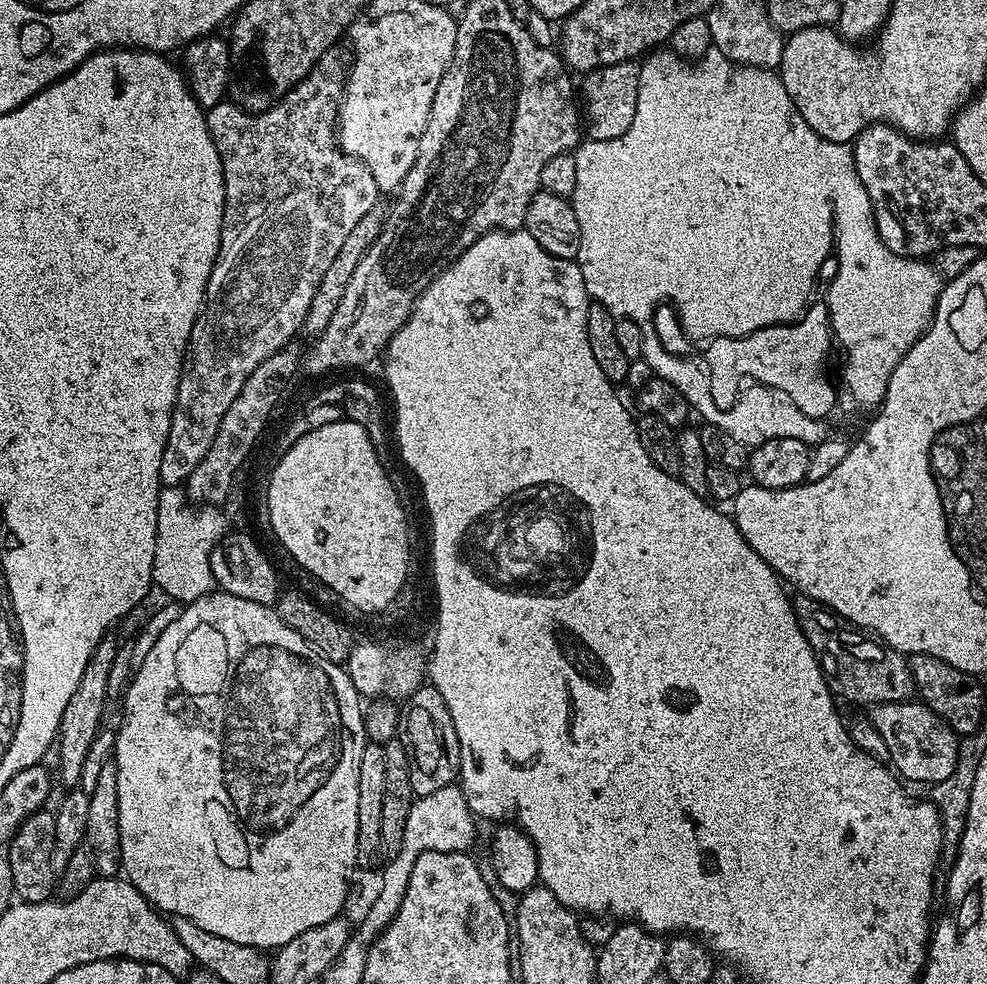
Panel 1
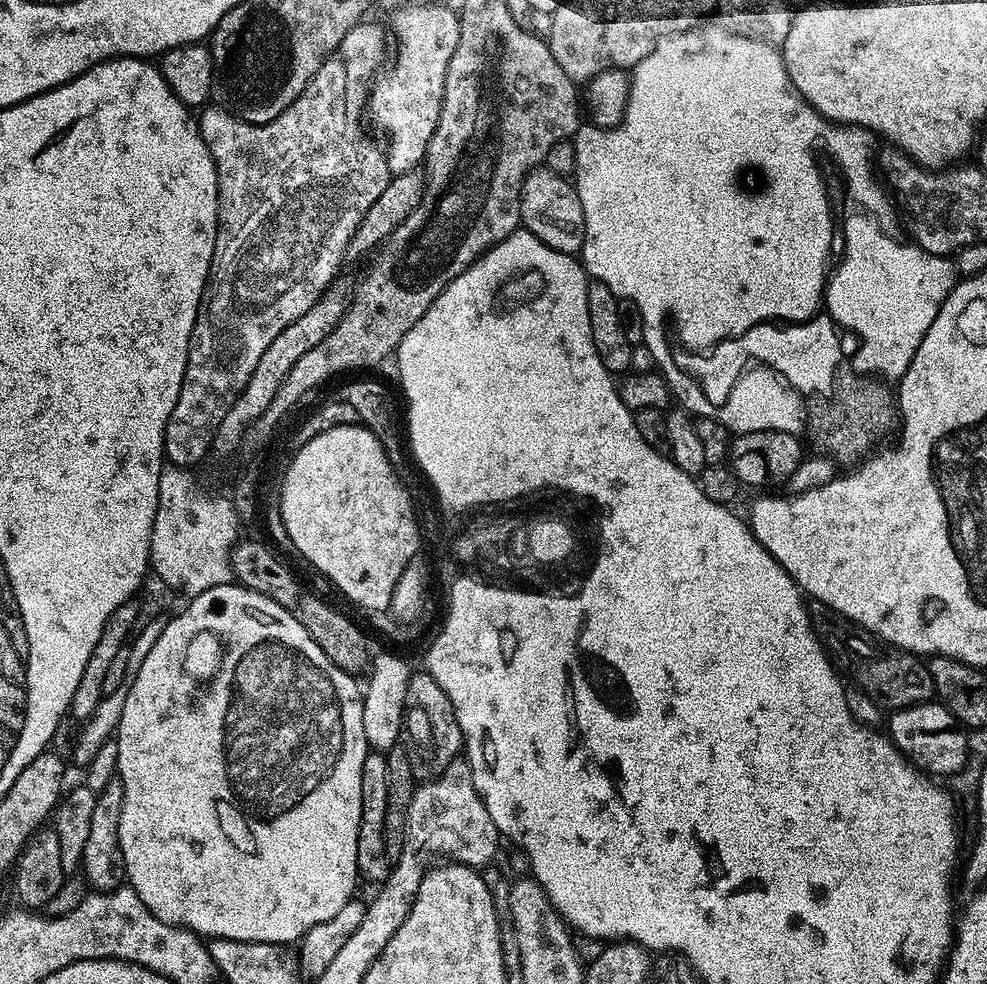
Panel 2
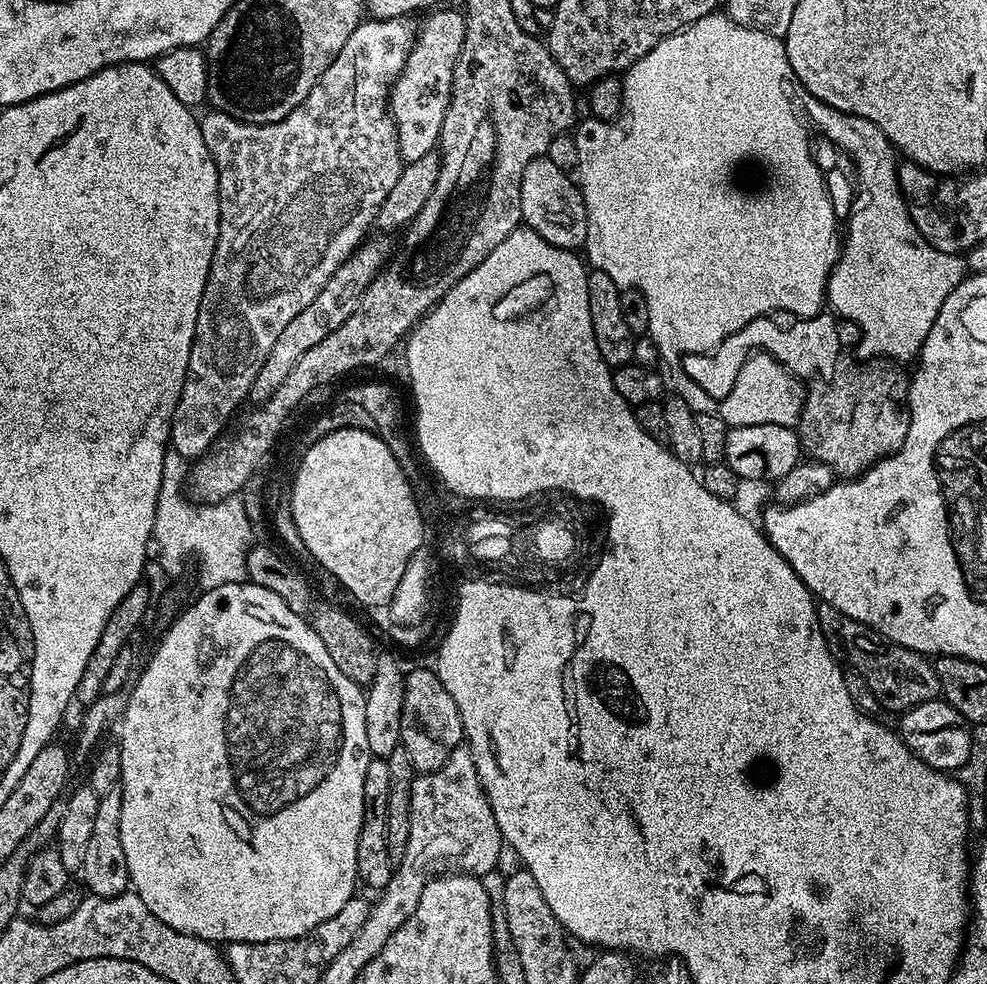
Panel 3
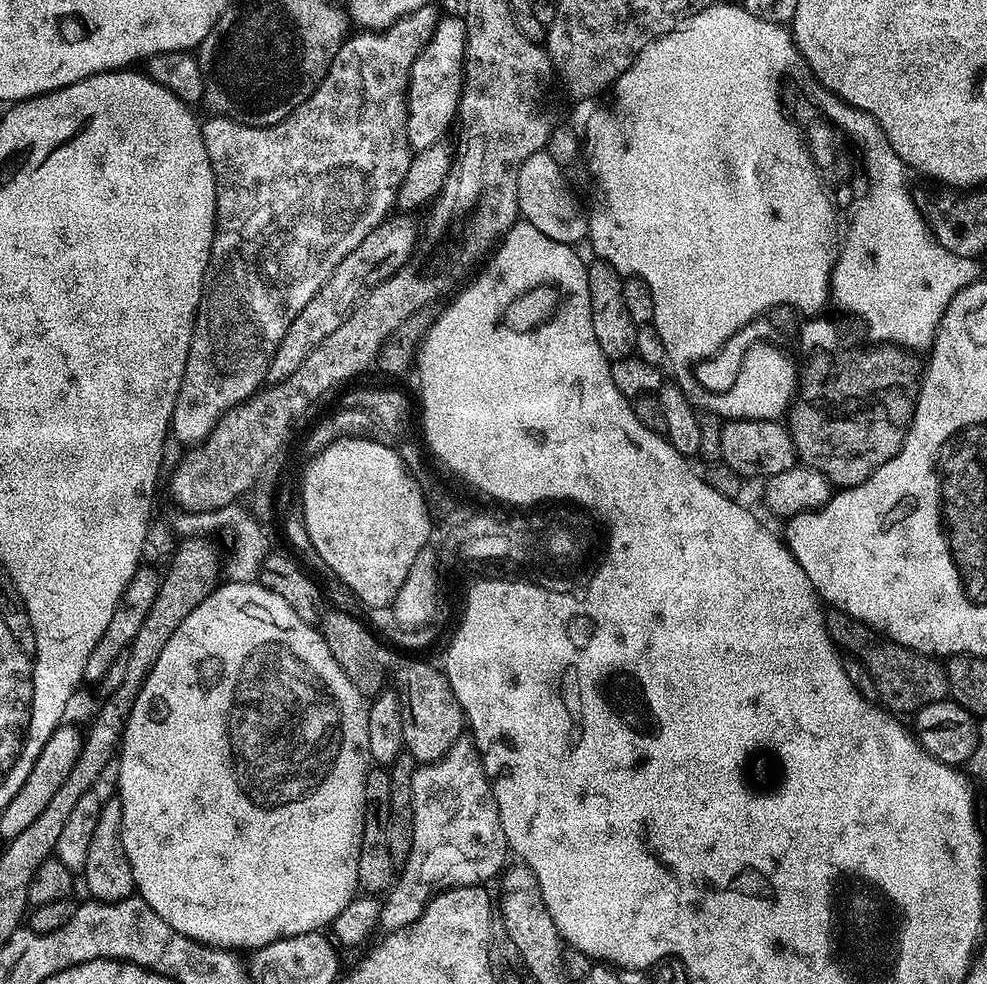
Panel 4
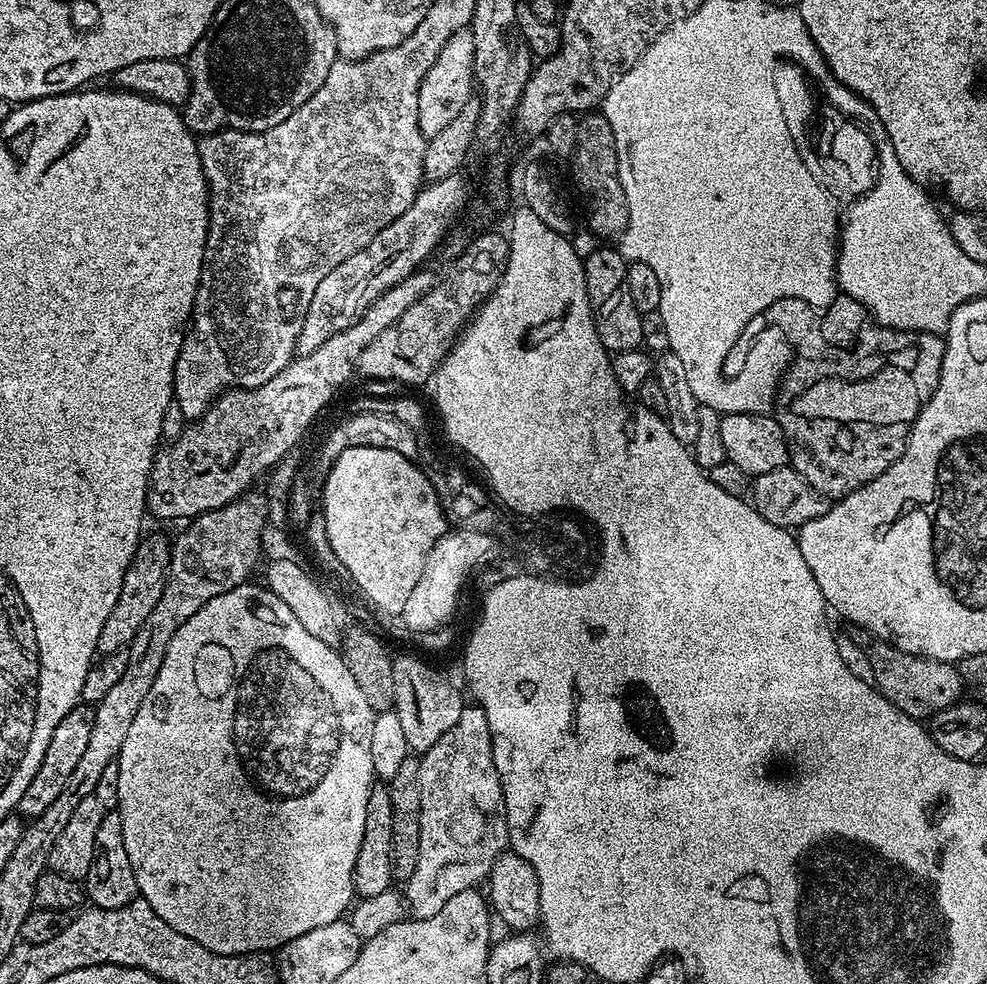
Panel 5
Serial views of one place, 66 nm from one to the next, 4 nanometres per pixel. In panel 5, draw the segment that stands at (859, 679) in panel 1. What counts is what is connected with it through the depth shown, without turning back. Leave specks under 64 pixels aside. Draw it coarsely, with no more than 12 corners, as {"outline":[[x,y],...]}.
{"outline":[[865,628],[851,638],[876,691],[924,722],[961,703],[955,663],[901,653]]}

